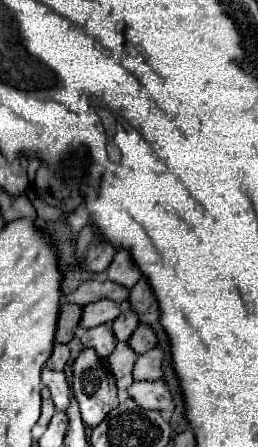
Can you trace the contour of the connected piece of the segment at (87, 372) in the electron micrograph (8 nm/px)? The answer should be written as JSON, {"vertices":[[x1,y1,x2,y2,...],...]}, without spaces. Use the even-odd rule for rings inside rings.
{"vertices":[[81,349,73,361,73,395,81,409,81,419,85,425,95,427,103,417,119,405,119,391,115,385,115,377,109,377,105,363,97,357,95,349]]}

